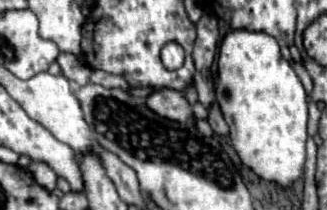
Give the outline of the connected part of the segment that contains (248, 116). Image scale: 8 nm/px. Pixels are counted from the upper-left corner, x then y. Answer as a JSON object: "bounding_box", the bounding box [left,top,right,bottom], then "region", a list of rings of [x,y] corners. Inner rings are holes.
{"bounding_box":[216,30,308,188],"region":[[[232,30],[224,36],[218,56],[216,100],[244,166],[284,188],[302,176],[308,138],[306,92],[272,36],[250,30]]]}

